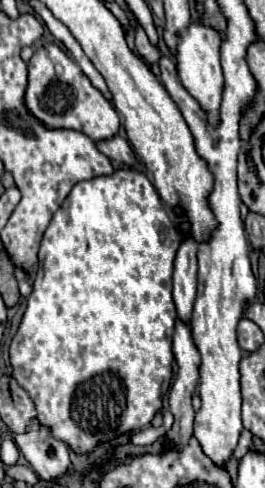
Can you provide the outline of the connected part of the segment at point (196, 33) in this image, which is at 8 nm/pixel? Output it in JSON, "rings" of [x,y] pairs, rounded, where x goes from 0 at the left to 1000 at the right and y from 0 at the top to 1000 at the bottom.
{"rings":[[[736,45],[736,49],[713,49],[698,70],[683,74],[675,94],[668,94],[668,115],[660,115],[683,172],[706,180],[706,189],[758,213],[758,221],[796,242],[811,242],[811,225],[826,225],[826,209],[842,193],[842,143],[826,127],[834,119],[826,94],[834,94],[826,66],[789,49]]]}

